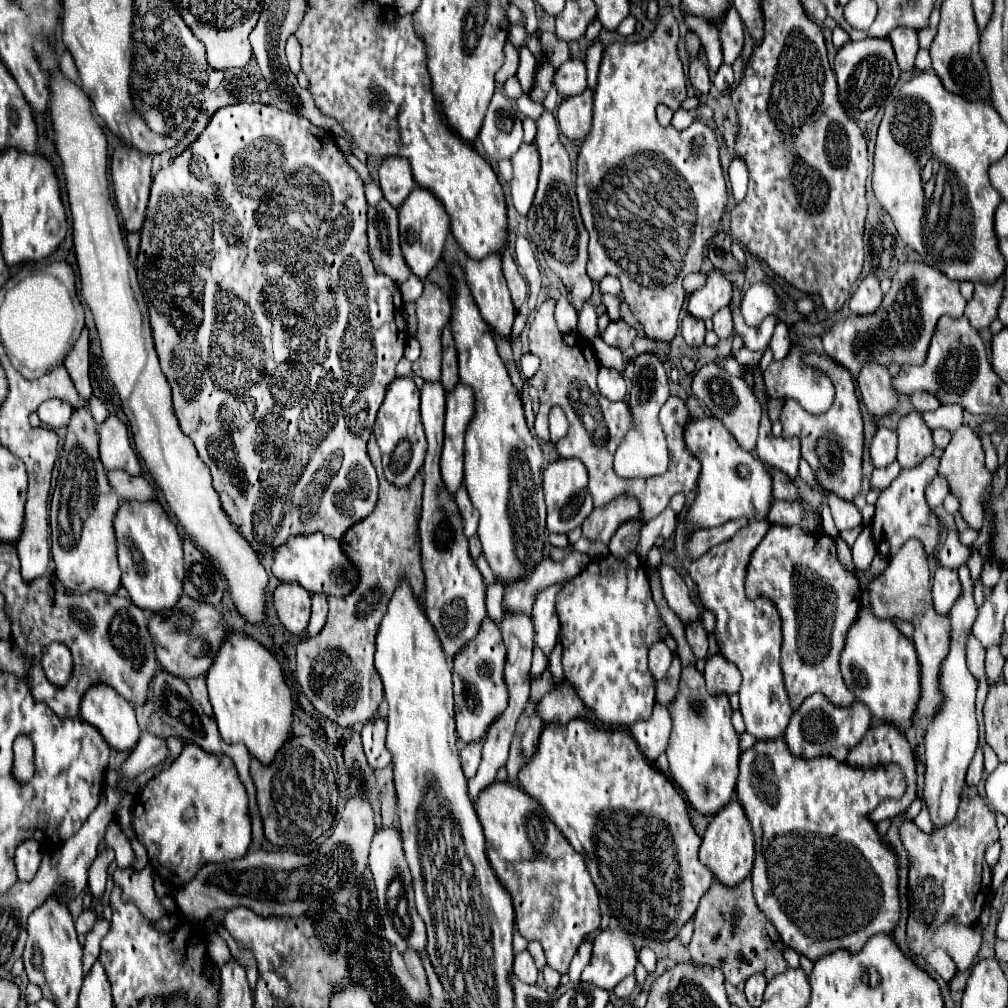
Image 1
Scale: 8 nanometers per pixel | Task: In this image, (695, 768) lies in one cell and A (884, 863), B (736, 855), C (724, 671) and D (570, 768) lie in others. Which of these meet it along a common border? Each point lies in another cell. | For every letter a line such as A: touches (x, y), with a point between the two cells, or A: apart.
A: touches (738, 773)
B: touches (720, 808)
C: touches (707, 689)
D: touches (679, 790)

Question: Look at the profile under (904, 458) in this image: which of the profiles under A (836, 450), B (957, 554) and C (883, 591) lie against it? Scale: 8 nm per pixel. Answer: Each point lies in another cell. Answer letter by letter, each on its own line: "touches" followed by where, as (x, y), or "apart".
A: apart
B: apart
C: apart

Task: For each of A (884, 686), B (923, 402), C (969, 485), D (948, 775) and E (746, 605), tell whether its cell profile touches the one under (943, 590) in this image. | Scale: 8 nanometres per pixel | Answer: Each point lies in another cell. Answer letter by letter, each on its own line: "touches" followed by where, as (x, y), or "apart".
A: apart
B: apart
C: apart
D: touches (953, 604)
E: apart

